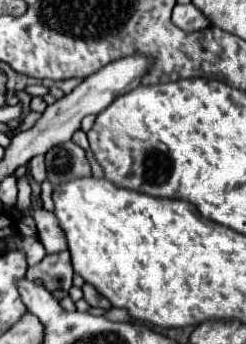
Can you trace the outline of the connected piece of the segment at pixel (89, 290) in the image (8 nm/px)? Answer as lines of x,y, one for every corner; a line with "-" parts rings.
83,284
83,298
85,298
85,302
89,304
89,306
93,306
93,308
103,308
103,310
109,310
111,308
111,304
91,286
91,284

